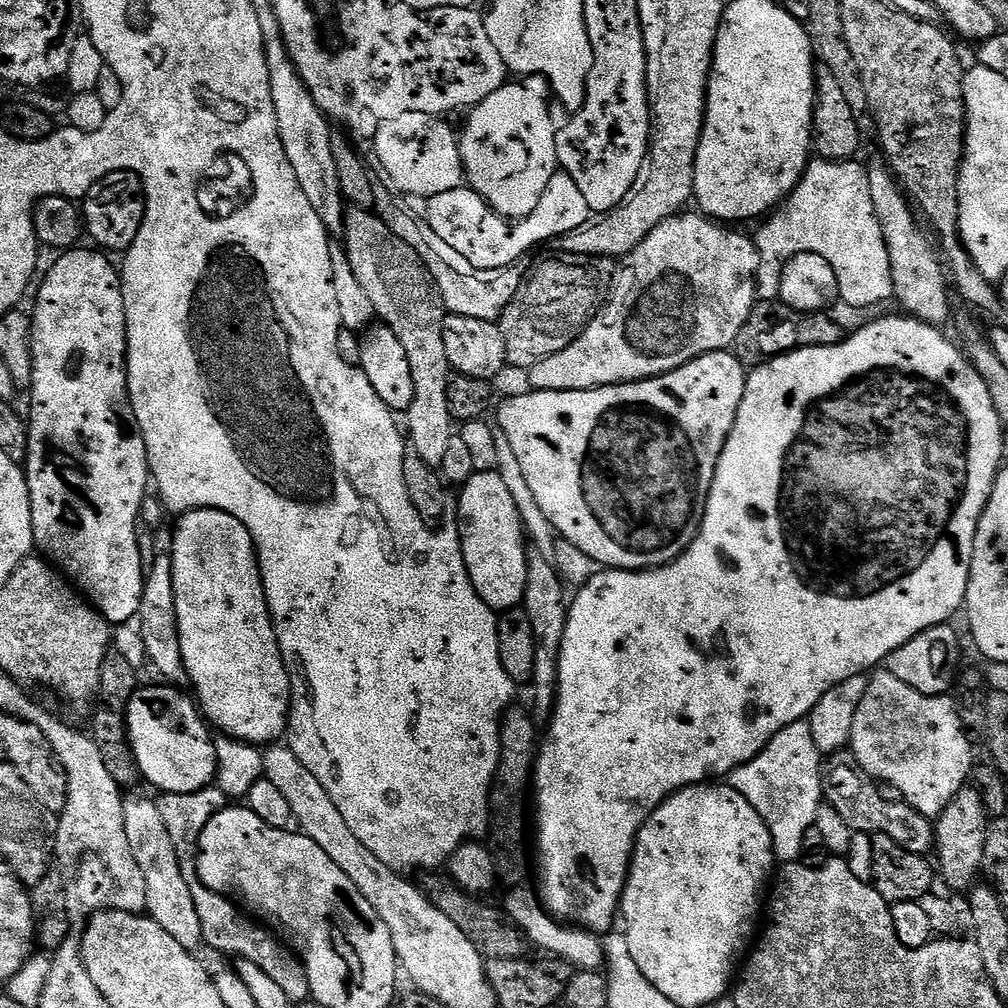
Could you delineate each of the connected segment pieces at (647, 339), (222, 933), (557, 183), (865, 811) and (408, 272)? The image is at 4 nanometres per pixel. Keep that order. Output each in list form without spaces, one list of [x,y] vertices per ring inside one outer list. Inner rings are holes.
[[[684,210],[679,215],[666,218],[661,224],[651,230],[644,241],[640,242],[628,256],[623,257],[620,269],[615,269],[614,279],[610,284],[610,291],[606,296],[606,303],[589,320],[584,328],[584,333],[579,336],[566,350],[538,362],[527,369],[526,376],[533,389],[538,392],[573,392],[574,390],[591,390],[591,388],[605,388],[611,384],[633,384],[636,380],[648,380],[651,376],[660,376],[663,372],[672,372],[681,368],[686,362],[690,362],[699,356],[705,356],[707,352],[723,352],[731,349],[738,338],[738,330],[750,318],[752,308],[758,303],[756,298],[756,275],[758,274],[758,250],[755,239],[751,235],[743,236],[740,232],[731,232],[731,227],[717,222],[699,211]]]
[[[209,786],[190,794],[169,792],[159,797],[158,803],[162,818],[166,822],[166,830],[170,830],[175,853],[180,859],[180,869],[190,886],[190,894],[198,910],[198,922],[202,925],[204,944],[220,952],[229,952],[232,958],[255,962],[258,966],[262,966],[262,970],[266,970],[266,974],[270,974],[270,978],[274,978],[274,982],[278,982],[278,986],[282,986],[282,990],[286,990],[286,994],[293,1002],[307,1001],[312,994],[310,978],[306,978],[304,963],[300,961],[295,951],[287,943],[279,939],[276,941],[271,936],[273,933],[263,923],[257,922],[251,915],[241,911],[229,897],[218,895],[198,878],[196,860],[202,830],[206,828],[206,822],[210,822],[210,818],[214,818],[214,814],[218,814],[226,806],[223,790],[217,786]]]
[[[557,172],[542,193],[536,209],[514,223],[497,214],[472,187],[463,186],[427,199],[428,224],[442,242],[457,250],[469,262],[512,264],[529,255],[531,248],[565,237],[589,223],[591,211],[584,196],[568,174]]]
[[[836,764],[829,772],[827,769],[822,780],[824,785],[823,799],[831,804],[834,810],[838,810],[838,814],[842,814],[846,826],[850,826],[853,833],[875,834],[881,832],[894,838],[894,842],[898,842],[911,852],[931,853],[936,842],[933,821],[904,803],[903,799],[887,800],[879,792],[881,789],[877,787],[871,776],[865,774],[859,767],[849,764]]]
[[[349,207],[344,214],[342,243],[348,251],[354,278],[358,278],[370,302],[374,302],[377,317],[398,334],[406,349],[410,374],[414,374],[414,402],[406,413],[406,436],[422,461],[438,470],[454,434],[454,421],[446,402],[450,365],[446,358],[446,342],[442,342],[446,315],[443,298],[420,253],[402,242],[400,232],[387,225],[374,211]]]

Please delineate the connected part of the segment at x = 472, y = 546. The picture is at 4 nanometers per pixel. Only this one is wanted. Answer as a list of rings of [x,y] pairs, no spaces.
[[[475,472],[459,489],[460,492],[460,528],[458,535],[462,554],[466,562],[466,570],[470,574],[470,582],[474,582],[474,590],[497,613],[503,614],[509,608],[519,608],[524,603],[526,594],[526,574],[528,573],[529,549],[524,549],[526,533],[524,523],[520,520],[518,506],[514,506],[514,498],[506,482],[494,472]]]

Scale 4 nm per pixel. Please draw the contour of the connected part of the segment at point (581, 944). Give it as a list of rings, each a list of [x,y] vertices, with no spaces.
[[[513,885],[506,891],[506,903],[503,903],[504,911],[513,918],[514,922],[528,936],[531,947],[546,950],[553,957],[560,957],[571,962],[575,967],[583,968],[585,971],[595,971],[601,969],[606,962],[604,957],[604,947],[601,937],[589,929],[580,926],[573,926],[564,922],[559,922],[544,907],[542,899],[527,885]]]

